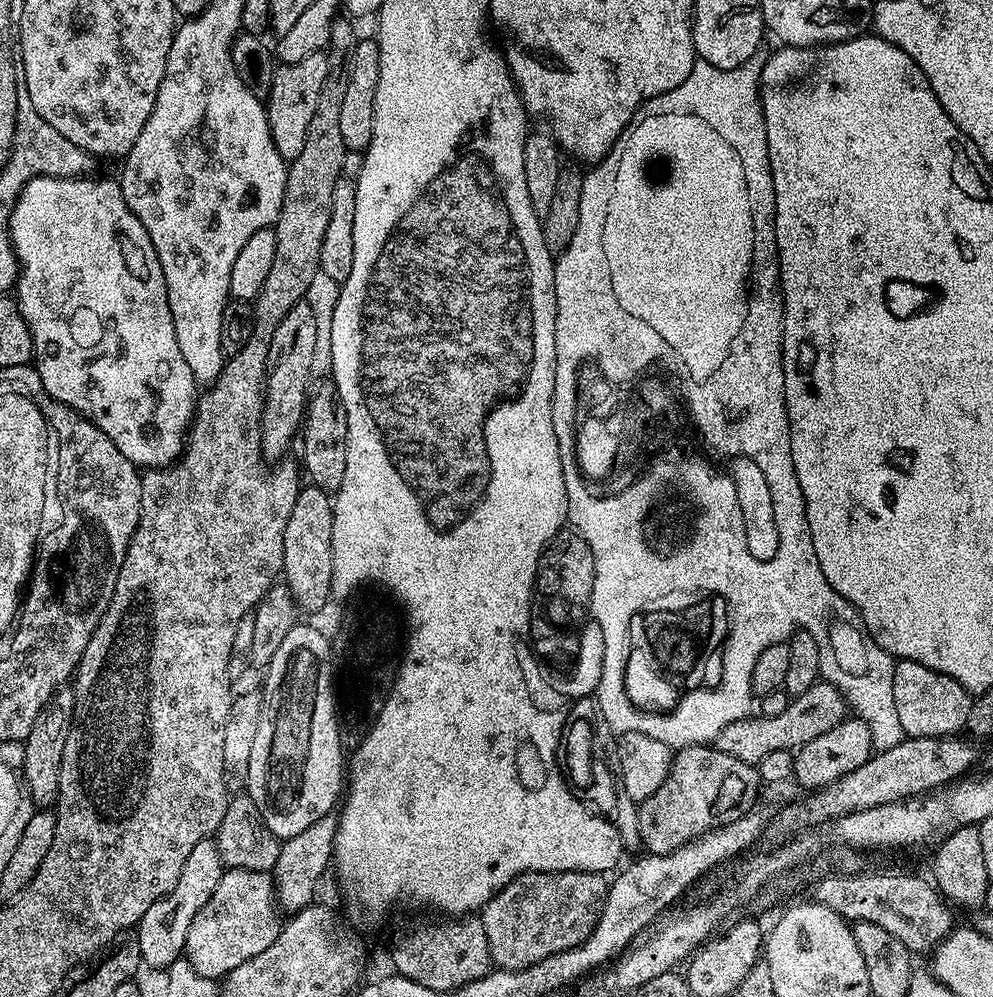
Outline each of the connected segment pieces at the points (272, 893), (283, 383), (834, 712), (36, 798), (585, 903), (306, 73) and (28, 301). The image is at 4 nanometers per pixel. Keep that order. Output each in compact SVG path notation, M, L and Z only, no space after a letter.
M230 868L222 873L210 902L194 914L186 934L184 956L190 967L207 980L219 981L234 966L250 962L278 938L282 927L281 909L276 902L276 886L266 872Z
M305 299L290 306L286 318L282 318L274 338L270 338L270 358L268 359L268 376L264 380L264 409L260 433L262 450L269 461L276 462L289 455L288 447L292 439L297 439L304 423L306 405L310 399L308 380L313 379L314 346L317 344L317 321Z
M818 682L806 690L806 694L789 699L786 710L782 714L773 716L746 715L738 722L730 722L722 734L718 734L714 741L714 747L722 750L722 754L730 754L730 758L738 758L742 762L756 766L762 762L766 754L774 750L793 751L813 738L826 734L826 730L834 730L846 718L846 705L844 693L827 682Z
M68 686L61 688L38 714L27 740L23 741L22 780L31 795L33 805L55 805L56 797L60 795L60 767L66 762L68 742L74 731L72 711L75 705L75 691Z
M523 872L521 876L515 876L479 913L481 922L486 926L486 942L492 955L493 965L505 972L521 972L526 966L534 966L538 962L542 962L542 958L550 958L559 952L577 948L579 944L582 944L587 939L600 921L602 908L608 897L609 883L609 877L603 872Z
M323 51L306 54L302 62L294 62L274 74L274 82L266 97L268 125L274 146L286 162L298 158L298 154L302 154L302 146L306 146L306 130L310 130L310 121L314 119L322 86L326 86L327 73L328 53Z
M35 176L20 191L20 195L16 197L16 205L12 211L12 217L8 220L8 234L12 238L12 250L16 254L16 263L20 269L14 285L14 299L20 308L20 313L24 316L24 321L28 323L28 329L32 335L32 355L34 357L34 367L37 374L42 378L42 386L50 395L58 402L62 402L66 406L70 406L76 412L80 412L90 422L94 422L94 426L98 426L98 430L102 430L102 434L106 434L106 438L110 438L110 442L114 442L114 446L118 446L121 454L132 464L139 466L141 469L150 468L166 468L176 463L180 458L181 452L184 451L188 429L192 423L192 418L196 414L196 401L198 399L198 385L194 374L190 374L190 366L186 366L186 358L182 358L182 350L178 350L178 338L174 330L174 318L170 314L170 306L168 305L168 295L166 294L166 282L162 274L162 266L158 262L158 254L154 250L154 242L150 238L150 234L146 230L146 226L142 226L142 222L138 222L138 218L130 210L130 206L126 206L124 195L120 189L119 183L115 179L112 180L88 180L92 178L77 178L74 176Z

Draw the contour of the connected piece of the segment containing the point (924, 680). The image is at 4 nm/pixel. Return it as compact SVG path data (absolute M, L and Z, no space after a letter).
M896 660L894 670L894 707L898 710L898 722L902 722L902 730L908 738L942 738L963 733L968 726L972 709L973 693L967 692L954 678L944 672L934 670L930 666L922 666L922 662Z

